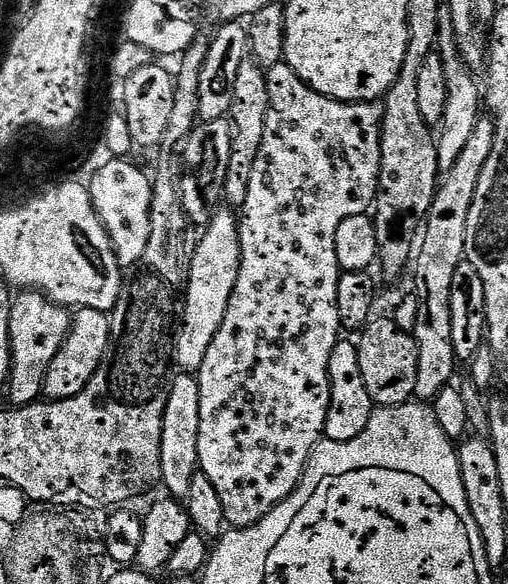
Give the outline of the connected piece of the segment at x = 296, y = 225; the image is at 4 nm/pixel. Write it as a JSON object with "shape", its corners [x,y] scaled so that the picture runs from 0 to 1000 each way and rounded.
{"shape":[[[563,108],[524,120],[530,149],[530,197],[522,204],[522,238],[514,238],[514,260],[506,279],[498,279],[498,300],[490,307],[490,334],[469,366],[470,414],[474,416],[474,450],[467,471],[467,491],[451,512],[451,533],[443,533],[443,553],[435,553],[425,579],[404,606],[404,618],[390,632],[388,651],[394,663],[394,745],[388,779],[392,803],[425,836],[441,870],[441,889],[457,906],[498,902],[537,868],[565,856],[596,818],[604,788],[612,774],[638,747],[636,733],[648,704],[652,664],[648,663],[648,608],[671,580],[667,534],[663,533],[663,491],[671,462],[663,450],[663,389],[695,368],[722,365],[736,353],[738,330],[746,325],[746,233],[754,223],[754,183],[746,173],[657,173],[654,166],[616,156],[581,127]]]}

